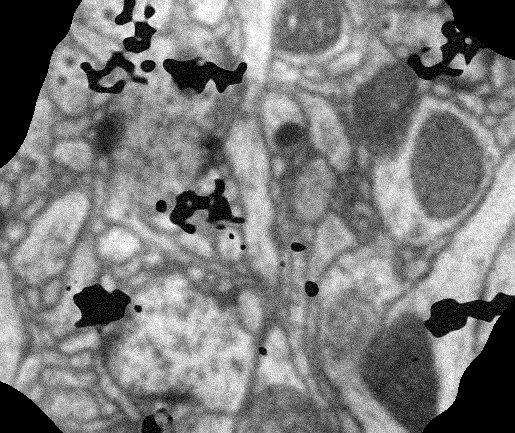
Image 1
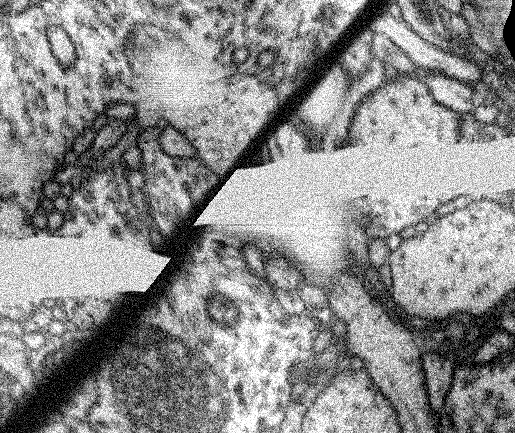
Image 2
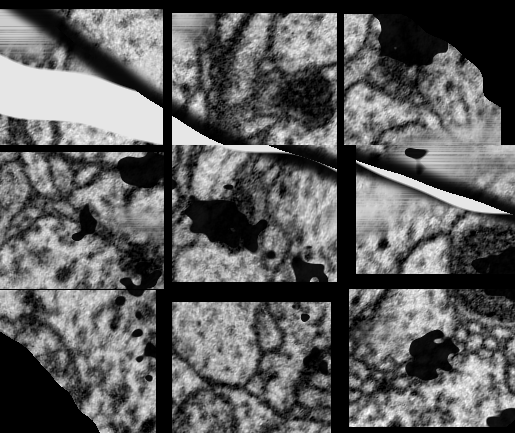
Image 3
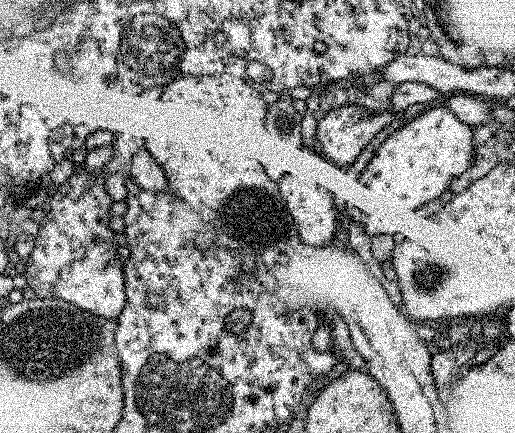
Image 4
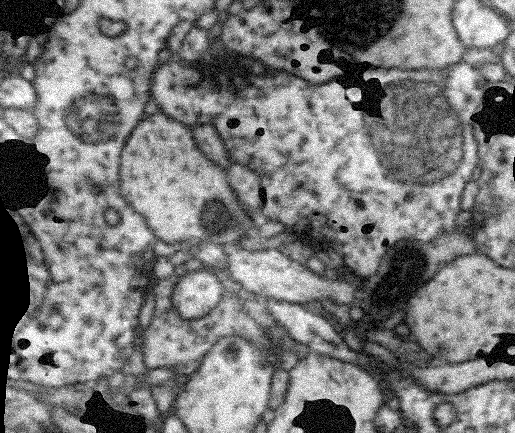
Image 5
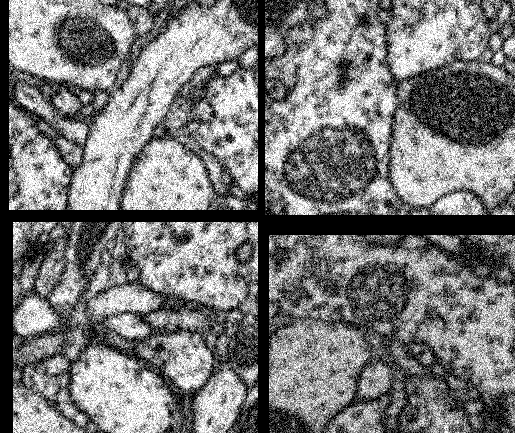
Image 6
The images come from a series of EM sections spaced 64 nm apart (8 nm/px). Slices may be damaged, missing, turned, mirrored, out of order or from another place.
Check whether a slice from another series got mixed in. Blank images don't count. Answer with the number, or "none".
1

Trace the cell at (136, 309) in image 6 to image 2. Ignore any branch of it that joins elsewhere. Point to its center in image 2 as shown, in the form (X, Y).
(419, 52)

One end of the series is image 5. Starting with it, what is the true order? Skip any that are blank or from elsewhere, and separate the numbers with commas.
5, 3, 2, 4, 6

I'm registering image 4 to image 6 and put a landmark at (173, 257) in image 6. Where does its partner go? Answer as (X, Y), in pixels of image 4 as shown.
(356, 31)

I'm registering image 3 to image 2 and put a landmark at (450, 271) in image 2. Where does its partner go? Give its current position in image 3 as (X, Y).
(138, 50)

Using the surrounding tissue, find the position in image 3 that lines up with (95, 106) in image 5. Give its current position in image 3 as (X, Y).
(214, 430)

